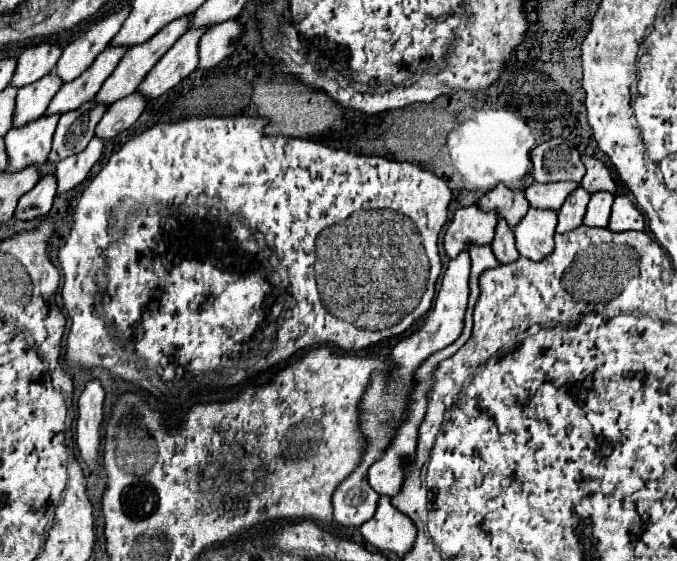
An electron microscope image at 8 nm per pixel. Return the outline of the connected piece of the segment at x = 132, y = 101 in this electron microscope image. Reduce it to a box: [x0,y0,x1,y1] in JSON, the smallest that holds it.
[95,91,147,139]

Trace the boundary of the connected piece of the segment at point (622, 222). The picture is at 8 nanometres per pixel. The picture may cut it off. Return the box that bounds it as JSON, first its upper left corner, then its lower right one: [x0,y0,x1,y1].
[609,197,645,231]

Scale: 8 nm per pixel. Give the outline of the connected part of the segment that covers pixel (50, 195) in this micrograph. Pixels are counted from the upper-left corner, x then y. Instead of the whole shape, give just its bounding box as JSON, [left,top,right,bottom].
[15,173,57,219]

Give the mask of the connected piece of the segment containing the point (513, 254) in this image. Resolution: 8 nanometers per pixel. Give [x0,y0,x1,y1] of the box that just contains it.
[491,219,519,263]

